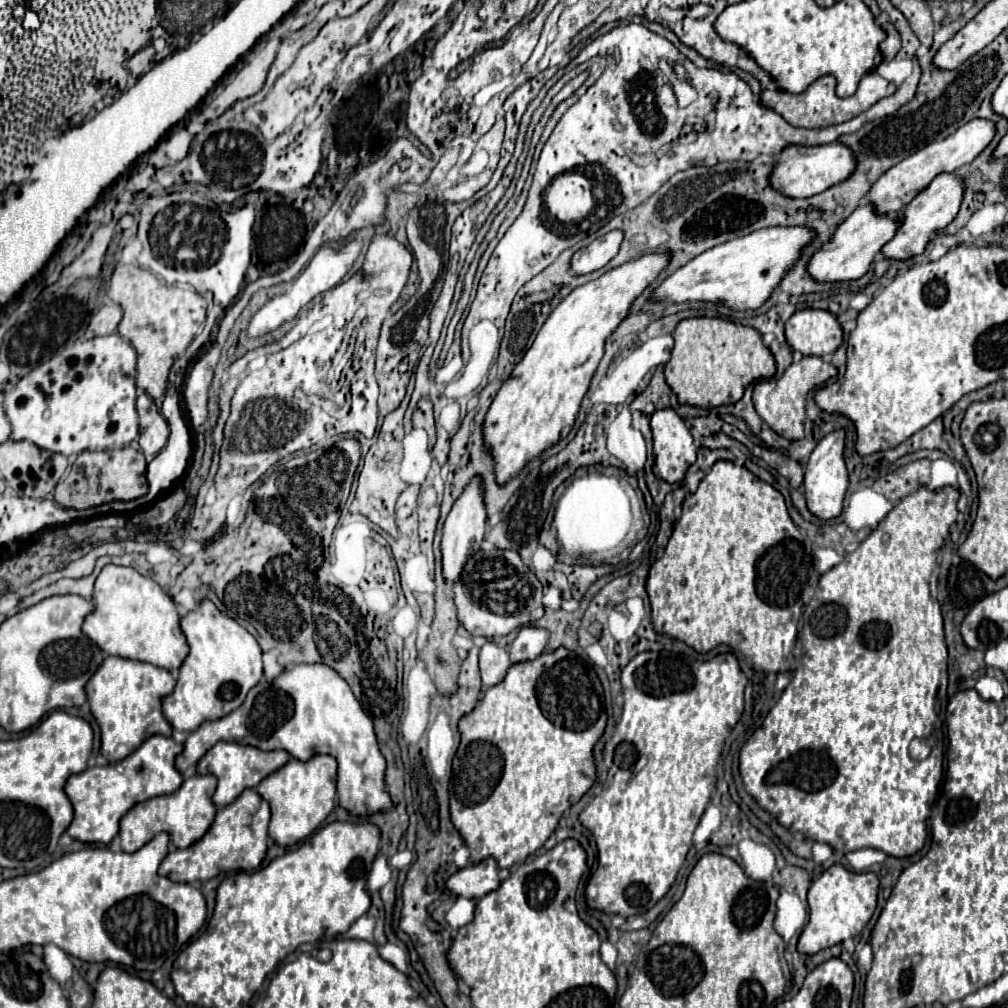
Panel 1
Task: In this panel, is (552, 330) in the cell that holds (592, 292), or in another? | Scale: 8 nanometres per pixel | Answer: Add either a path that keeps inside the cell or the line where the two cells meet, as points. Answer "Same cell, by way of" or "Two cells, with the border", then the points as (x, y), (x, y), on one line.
Same cell, by way of (575, 315)

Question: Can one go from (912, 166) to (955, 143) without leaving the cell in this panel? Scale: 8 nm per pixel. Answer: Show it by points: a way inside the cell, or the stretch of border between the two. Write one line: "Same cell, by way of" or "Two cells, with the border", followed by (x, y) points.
Same cell, by way of (935, 161)

